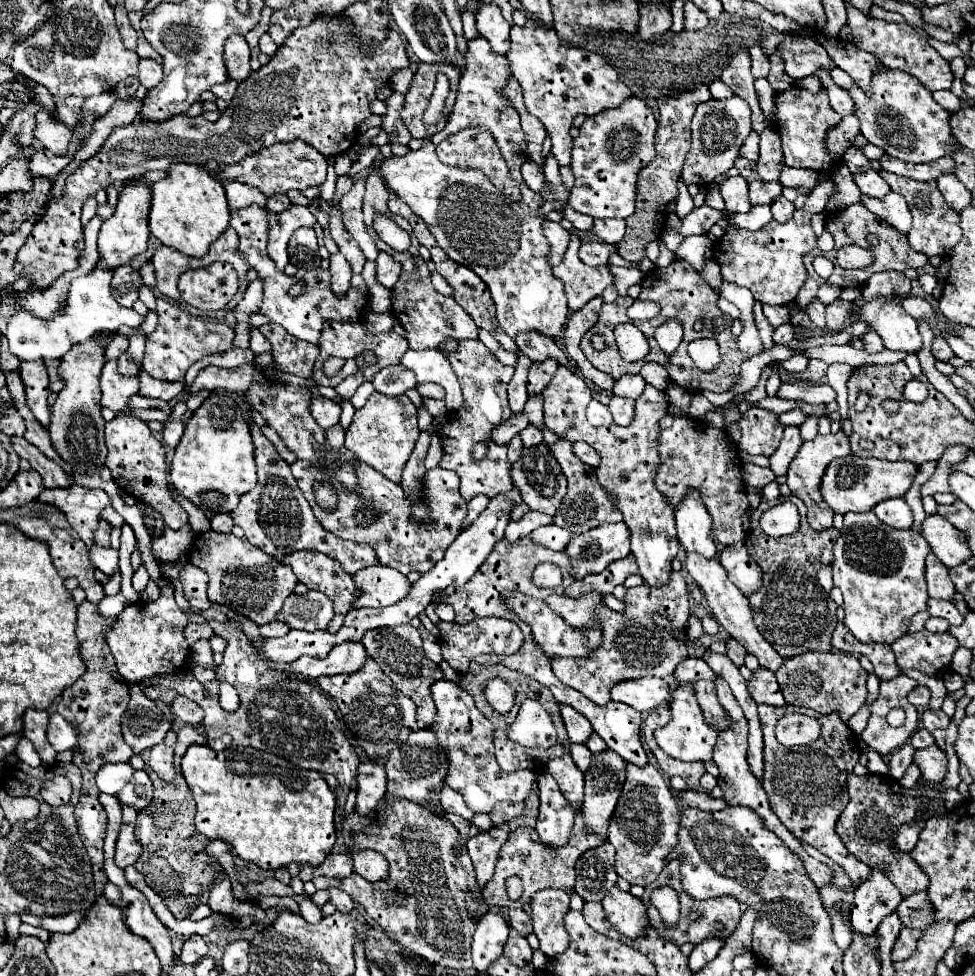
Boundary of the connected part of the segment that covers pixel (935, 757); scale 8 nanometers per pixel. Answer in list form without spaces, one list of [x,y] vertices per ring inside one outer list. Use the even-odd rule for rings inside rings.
[[[936,745],[916,751],[914,763],[918,763],[924,783],[940,783],[946,777],[948,761],[946,761],[944,751],[940,751]]]

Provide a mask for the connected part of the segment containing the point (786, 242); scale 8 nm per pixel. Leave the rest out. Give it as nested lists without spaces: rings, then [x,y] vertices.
[[[824,181],[816,185],[814,191],[808,195],[806,207],[796,209],[794,219],[786,223],[778,223],[772,219],[760,231],[748,231],[730,225],[730,233],[726,233],[722,241],[718,241],[716,245],[718,255],[714,255],[714,259],[720,265],[722,279],[750,289],[754,299],[760,303],[770,303],[770,305],[792,303],[806,281],[806,267],[802,263],[802,257],[816,247],[816,235],[810,227],[810,217],[814,213],[824,211],[832,191],[834,191],[834,181]]]

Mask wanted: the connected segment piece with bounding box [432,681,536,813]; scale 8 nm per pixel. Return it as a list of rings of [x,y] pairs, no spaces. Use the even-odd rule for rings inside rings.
[[[436,681],[432,685],[432,697],[438,709],[438,717],[432,729],[436,731],[438,741],[450,759],[450,771],[446,775],[446,785],[460,791],[464,795],[466,805],[474,813],[490,813],[490,809],[500,801],[508,801],[508,803],[524,801],[536,777],[532,771],[520,769],[514,773],[506,773],[500,769],[500,765],[496,763],[494,745],[492,745],[494,727],[476,709],[472,695],[462,691],[452,681]]]

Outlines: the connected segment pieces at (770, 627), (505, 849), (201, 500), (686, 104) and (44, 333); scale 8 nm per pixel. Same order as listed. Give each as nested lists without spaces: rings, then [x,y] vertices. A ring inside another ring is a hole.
[[[790,495],[790,497],[778,497],[775,501],[768,502],[760,499],[758,508],[750,515],[752,529],[746,537],[746,547],[750,557],[760,565],[762,569],[762,587],[752,593],[750,607],[752,607],[752,617],[762,633],[762,637],[782,655],[782,657],[794,657],[806,651],[820,651],[828,653],[832,649],[830,639],[832,631],[836,629],[836,609],[838,605],[830,599],[830,595],[818,585],[816,579],[816,569],[810,563],[810,557],[818,559],[822,565],[832,563],[832,547],[834,541],[838,539],[838,529],[830,527],[826,531],[814,531],[810,529],[806,521],[806,505]],[[785,501],[790,501],[798,507],[800,513],[800,529],[794,535],[784,535],[784,537],[770,537],[762,531],[759,519],[764,511]]]
[[[580,807],[576,809],[576,819],[574,819],[574,829],[570,831],[570,841],[562,849],[546,849],[546,845],[542,845],[542,841],[540,841],[534,827],[518,827],[518,829],[514,829],[510,833],[510,837],[502,845],[502,849],[498,853],[498,863],[496,863],[496,869],[494,869],[494,877],[486,883],[486,887],[482,887],[482,897],[486,899],[488,905],[506,907],[510,927],[514,927],[522,937],[528,937],[532,933],[532,919],[530,919],[530,915],[524,913],[522,905],[530,903],[532,895],[536,891],[540,891],[540,889],[564,889],[564,891],[570,891],[574,887],[574,881],[576,881],[574,865],[576,865],[578,857],[584,851],[594,849],[596,845],[602,845],[602,843],[606,843],[606,841],[602,841],[602,837],[594,837],[594,833],[590,833],[582,825]],[[514,875],[520,877],[522,887],[524,887],[522,897],[518,901],[510,901],[508,893],[506,893],[506,879],[510,879]]]
[[[212,393],[186,423],[186,431],[170,465],[176,493],[190,499],[208,517],[230,513],[240,497],[256,485],[256,463],[250,427],[236,399],[228,393]]]
[[[708,85],[694,87],[690,91],[682,91],[678,97],[658,97],[658,131],[656,131],[656,157],[650,161],[650,165],[642,167],[638,173],[638,199],[636,199],[636,213],[626,219],[626,235],[616,245],[618,255],[622,259],[630,259],[638,263],[646,257],[646,243],[656,241],[662,231],[664,211],[666,205],[678,197],[678,179],[682,173],[684,157],[690,149],[690,121],[694,117],[694,111],[700,103],[710,101],[712,95],[708,91]]]
[[[94,269],[92,273],[78,277],[70,285],[68,305],[64,307],[62,315],[56,315],[50,321],[38,319],[26,311],[18,311],[6,329],[6,339],[10,345],[10,353],[16,355],[20,361],[34,361],[34,359],[60,359],[76,341],[84,341],[94,331],[108,329],[118,331],[122,325],[138,327],[144,317],[138,315],[134,309],[120,307],[116,299],[110,295],[110,277],[112,269]]]

